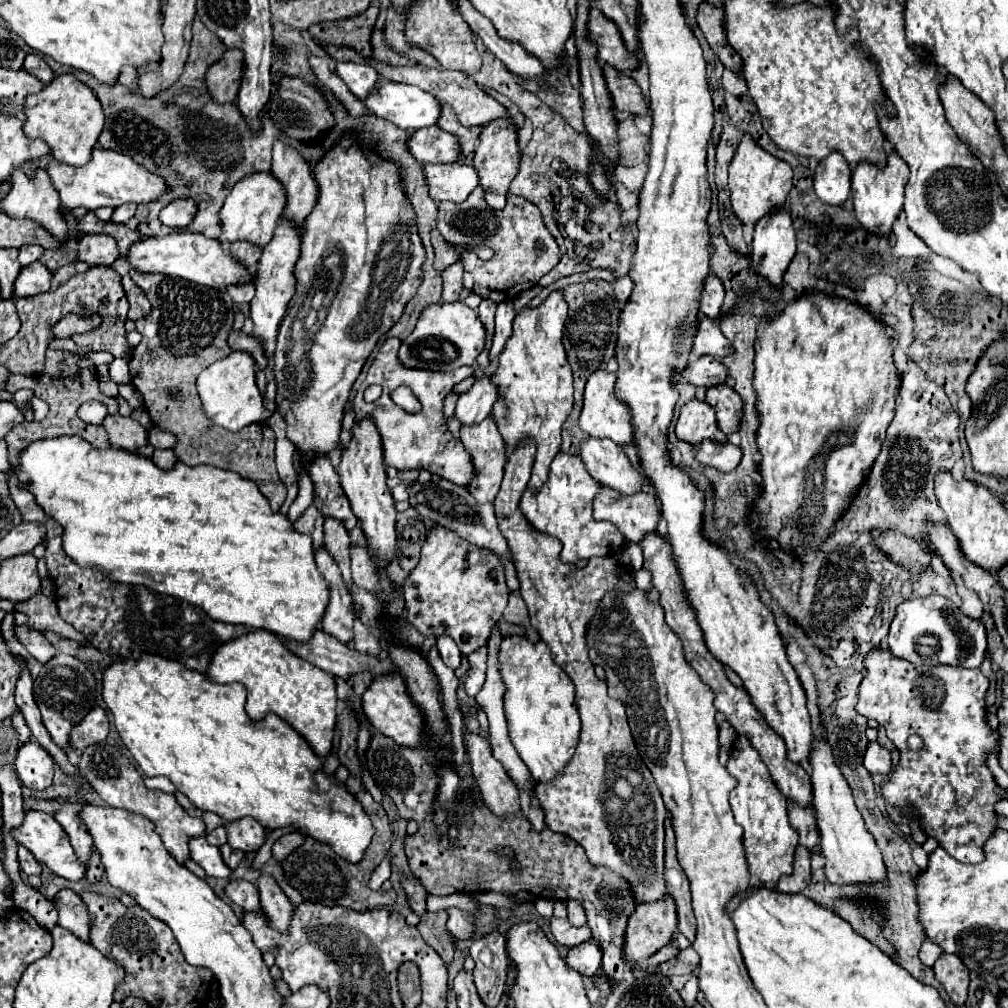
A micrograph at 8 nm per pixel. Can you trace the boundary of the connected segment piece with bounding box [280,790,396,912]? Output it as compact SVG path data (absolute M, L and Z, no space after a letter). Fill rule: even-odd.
M366 790L358 792L356 800L364 806L364 810L368 812L368 816L370 816L370 820L376 828L374 838L372 838L370 846L366 848L366 858L362 858L358 864L350 864L348 860L338 856L328 844L322 844L322 842L308 836L300 848L296 848L290 856L286 856L280 862L286 882L292 888L296 888L304 896L306 902L324 904L324 906L344 906L344 908L358 910L358 912L364 912L368 908L372 910L372 908L378 908L378 906L392 906L396 902L396 892L394 890L384 892L384 890L372 890L368 886L372 870L388 856L388 850L390 850L392 834L390 834L388 816L386 816L384 808L380 804L376 804Z

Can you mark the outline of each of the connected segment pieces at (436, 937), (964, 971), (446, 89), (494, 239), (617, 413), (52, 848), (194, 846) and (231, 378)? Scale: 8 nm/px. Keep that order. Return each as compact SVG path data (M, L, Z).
M440 910L436 914L424 912L418 922L418 932L426 940L426 944L430 944L442 956L442 960L448 964L454 954L452 942L456 942L456 940L446 928L446 912L444 910Z
M942 954L934 964L934 974L942 982L954 1006L962 1006L968 996L968 968L958 960L958 956Z
M326 48L336 60L354 60L360 64L372 64L376 68L376 72L380 72L384 78L392 80L392 82L402 82L402 84L412 84L418 86L426 92L430 92L436 100L442 100L442 104L452 106L452 110L458 116L458 122L466 128L470 126L484 126L496 118L512 118L508 108L504 104L500 104L496 98L492 98L490 94L486 94L472 76L464 76L462 72L452 72L452 70L432 70L432 68L424 68L424 66L404 66L404 68L392 68L386 64L376 64L370 58L362 58L358 52L354 50L346 50L346 48Z
M478 186L460 204L438 204L436 230L452 246L488 246L494 250L494 256L486 262L482 262L474 252L464 252L460 258L464 264L464 288L494 302L516 298L520 292L538 284L538 280L560 262L560 248L554 236L546 230L540 210L522 196L508 196L502 210L492 210L486 206L482 188Z
M596 370L594 374L590 374L586 388L584 388L584 406L582 406L582 414L580 414L580 428L594 438L610 438L620 446L632 442L630 408L616 396L616 374L606 372L606 370Z
M24 810L24 822L18 828L12 828L12 838L18 844L26 846L40 864L48 866L54 874L58 874L58 876L62 876L66 880L74 880L76 882L86 872L82 868L82 864L78 864L78 858L76 858L72 846L70 846L70 840L66 836L66 832L62 832L62 826L54 820L54 816L50 816L46 812L40 812L40 810Z
M204 836L190 840L190 856L194 862L198 862L206 870L208 876L214 876L214 878L232 876L232 870L224 864L220 850L216 846L210 846Z
M232 352L230 356L214 362L210 368L206 368L198 376L198 394L204 406L204 414L210 422L230 430L238 432L248 424L266 420L270 412L262 406L262 396L256 388L254 380L254 360L246 352Z

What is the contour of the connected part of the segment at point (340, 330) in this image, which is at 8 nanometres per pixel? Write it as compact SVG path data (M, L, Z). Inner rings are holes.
M354 138L342 140L326 158L322 158L314 166L314 176L316 176L318 186L314 182L310 164L304 162L302 156L298 156L298 152L292 150L290 146L286 146L282 142L276 142L274 144L274 158L272 158L272 176L282 184L284 192L286 192L286 208L284 208L284 214L282 216L288 222L292 222L300 234L304 232L304 236L302 236L302 254L300 254L300 258L296 262L296 266L294 266L296 294L294 294L294 298L288 304L286 316L284 316L284 320L280 324L280 332L278 332L278 348L276 348L276 356L274 356L274 380L276 380L276 386L278 386L278 392L276 392L276 408L278 408L278 412L282 414L284 422L286 422L286 434L288 434L290 442L296 446L296 450L300 454L300 470L302 472L308 472L308 468L314 462L314 458L326 456L330 450L340 448L338 436L340 436L340 426L342 426L342 414L344 414L344 404L346 404L346 400L350 396L352 384L358 378L358 374L360 374L366 358L374 350L378 338L382 334L386 334L400 320L400 316L402 316L408 300L416 294L416 290L418 290L418 286L422 282L422 270L420 270L420 266L422 266L422 260L426 260L426 258L424 258L424 248L422 248L422 242L420 242L420 236L418 236L418 230L416 230L414 210L410 210L410 200L406 200L404 198L404 192L402 192L402 184L400 184L400 176L398 176L398 164L388 162L388 160L382 160L376 154L370 154L360 144L356 144ZM302 352L312 352L312 372L310 372L310 364L308 364L306 356L302 356Z

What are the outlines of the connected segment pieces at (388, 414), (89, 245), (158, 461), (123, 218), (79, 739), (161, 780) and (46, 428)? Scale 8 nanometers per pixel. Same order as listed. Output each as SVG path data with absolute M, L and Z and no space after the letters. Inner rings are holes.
M386 338L386 342L380 346L372 366L368 368L366 380L358 388L358 394L354 398L354 414L356 414L356 424L362 422L364 418L372 418L380 436L382 436L382 448L384 448L384 458L386 466L394 466L398 470L428 470L432 474L438 474L454 484L466 486L470 482L470 476L474 476L474 466L470 464L468 452L462 448L462 442L456 440L450 430L444 426L444 414L442 414L442 402L446 394L464 378L472 374L472 368L456 368L452 372L432 372L432 370L422 370L422 368L406 368L398 360L398 348L400 340L398 338ZM370 384L380 384L382 386L382 396L380 400L366 404L362 398L362 392ZM398 386L408 386L414 396L420 400L422 410L418 414L408 414L400 406L396 406L390 398L392 390Z
M82 234L78 236L78 260L84 260L92 266L104 264L112 266L112 262L120 256L116 242L106 234Z
M164 448L164 450L154 450L152 460L154 460L154 464L160 466L160 468L172 468L172 464L174 464L178 458L174 456L174 452L172 452L170 448Z
M122 204L118 208L114 208L114 214L112 214L112 222L116 224L124 224L128 222L136 212L136 204Z
M96 706L92 708L86 718L72 726L70 730L70 746L76 750L84 750L88 746L104 742L108 736L108 718L106 712Z
M164 776L157 777L145 777L144 783L147 788L161 790L166 793L174 793L176 791L176 787L170 780Z
M58 350L58 352L46 352L46 370L40 376L10 376L6 382L8 390L18 390L18 388L32 388L34 396L42 398L44 402L48 402L50 412L42 422L22 422L18 426L14 426L10 430L10 434L6 434L6 444L8 444L8 460L12 464L16 464L16 454L26 448L32 440L40 440L40 438L56 438L56 436L66 436L66 434L78 434L84 440L88 440L90 444L94 444L96 448L106 448L108 446L108 436L104 432L102 426L94 426L94 424L86 424L84 420L78 418L78 408L86 402L86 400L98 400L102 404L108 406L110 414L118 412L118 404L114 398L104 396L98 390L98 376L96 376L96 368L88 358L82 356L68 356L68 352Z

